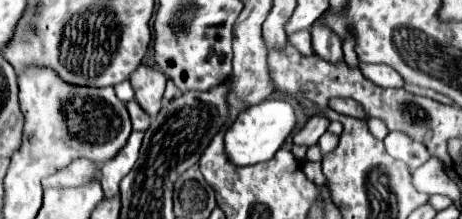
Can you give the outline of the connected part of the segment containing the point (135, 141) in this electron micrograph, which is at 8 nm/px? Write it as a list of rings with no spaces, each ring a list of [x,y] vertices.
[[[135,130],[131,133],[131,137],[129,137],[125,149],[121,151],[121,155],[117,159],[113,159],[111,163],[101,165],[101,183],[103,183],[103,191],[105,191],[107,197],[113,197],[113,195],[119,193],[121,179],[131,171],[139,157],[144,134]]]

